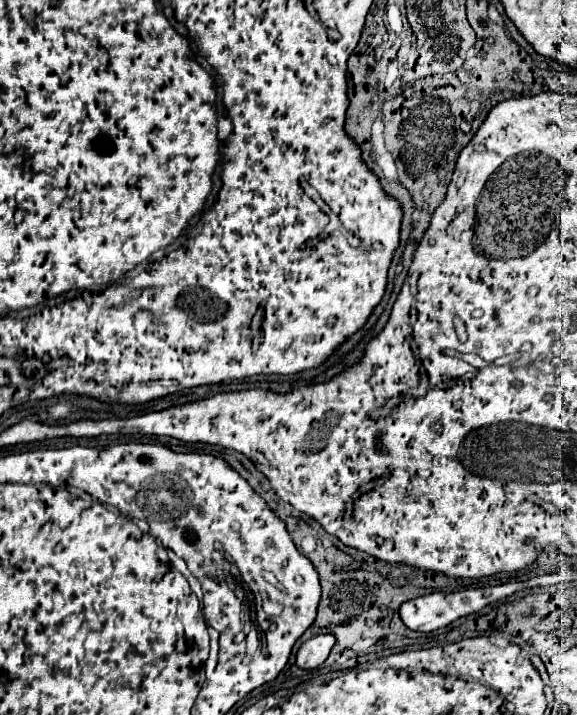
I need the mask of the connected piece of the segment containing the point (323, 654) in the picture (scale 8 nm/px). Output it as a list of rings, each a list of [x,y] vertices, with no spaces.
[[[316,635],[304,641],[296,653],[296,665],[300,669],[316,669],[326,661],[334,641],[336,641],[334,635]]]

